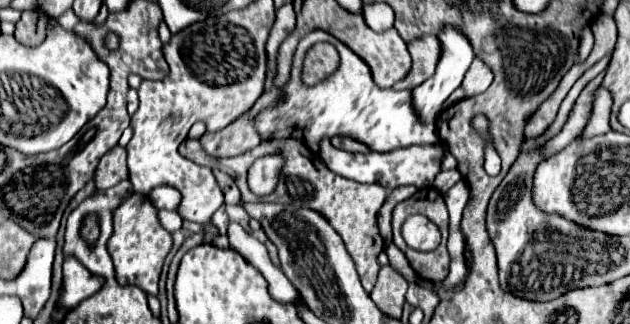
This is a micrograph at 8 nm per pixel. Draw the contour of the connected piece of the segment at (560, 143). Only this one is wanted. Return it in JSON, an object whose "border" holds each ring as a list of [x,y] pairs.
{"border":[[[606,69],[596,76],[580,93],[580,97],[576,99],[570,115],[568,115],[568,121],[566,125],[562,127],[562,131],[552,137],[546,145],[544,145],[544,155],[550,157],[554,155],[556,151],[560,151],[562,147],[570,145],[572,141],[576,141],[576,137],[582,133],[582,129],[588,125],[588,119],[590,119],[590,111],[592,111],[592,103],[594,103],[594,93],[596,89],[602,85],[603,77],[605,75]]]}

